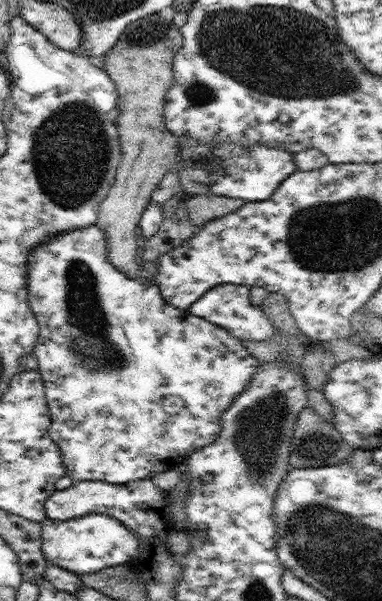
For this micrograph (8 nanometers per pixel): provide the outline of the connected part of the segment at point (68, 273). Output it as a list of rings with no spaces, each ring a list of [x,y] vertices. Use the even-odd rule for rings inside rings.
[[[95,224],[92,226],[57,234],[48,242],[43,242],[29,254],[27,295],[31,311],[39,324],[39,337],[32,353],[38,361],[42,375],[46,402],[50,411],[51,425],[48,435],[57,444],[61,459],[67,470],[66,475],[73,483],[94,480],[113,484],[125,484],[141,479],[149,479],[156,474],[176,470],[198,449],[213,443],[220,434],[221,415],[233,400],[249,387],[252,374],[262,365],[245,347],[244,340],[231,335],[229,331],[193,315],[188,309],[182,310],[169,305],[161,295],[159,286],[143,276],[131,279],[109,263],[108,243],[105,232]]]

